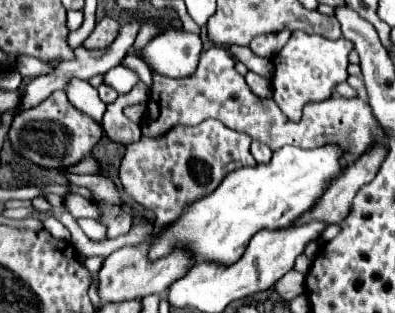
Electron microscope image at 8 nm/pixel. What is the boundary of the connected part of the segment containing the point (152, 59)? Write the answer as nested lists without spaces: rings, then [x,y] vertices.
[[[165,28],[165,32],[155,36],[145,46],[141,56],[155,72],[169,78],[185,78],[197,68],[197,58],[202,48],[203,42],[198,34]]]

